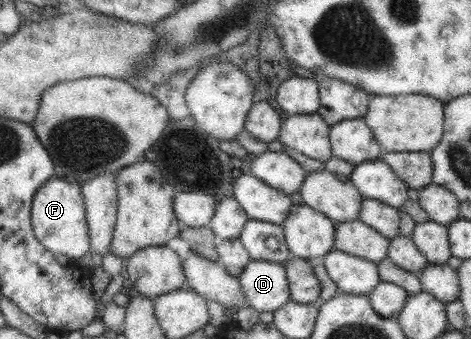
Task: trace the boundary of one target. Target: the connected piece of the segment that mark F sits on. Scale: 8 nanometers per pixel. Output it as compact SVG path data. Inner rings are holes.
M62 179L46 180L34 192L30 222L35 238L54 255L65 255L71 261L90 251L88 226L85 219L84 199L79 184Z

